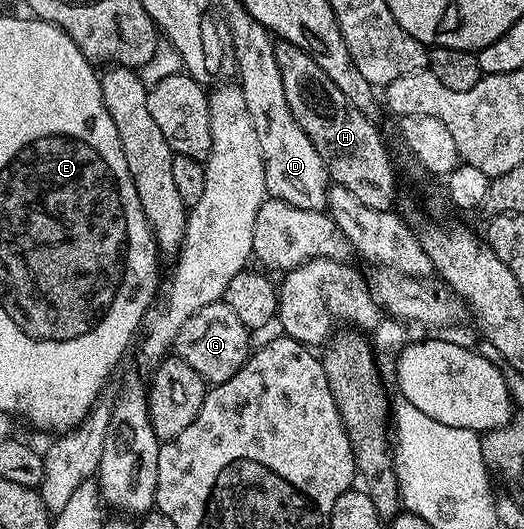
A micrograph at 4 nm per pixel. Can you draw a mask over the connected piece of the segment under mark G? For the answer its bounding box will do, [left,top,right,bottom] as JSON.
[172,301,252,385]

